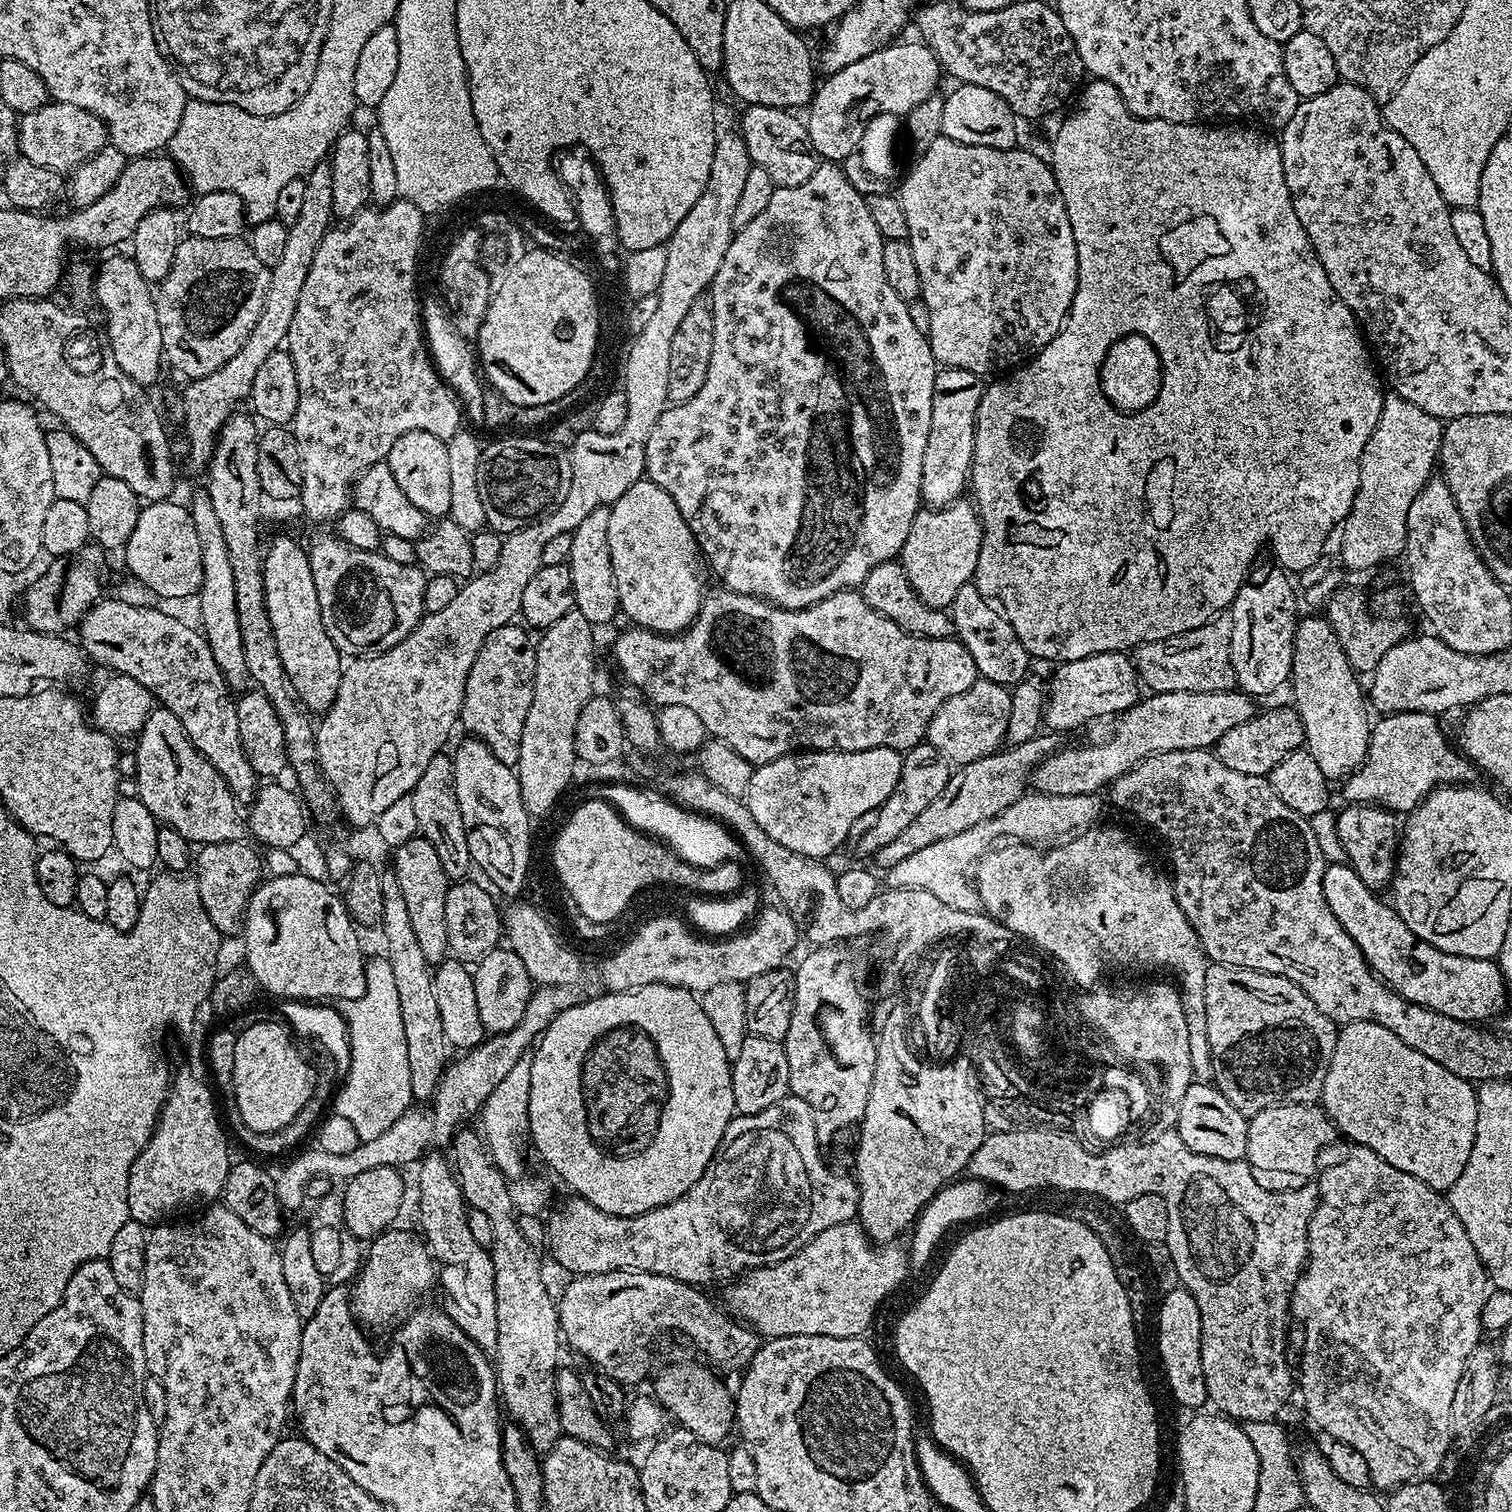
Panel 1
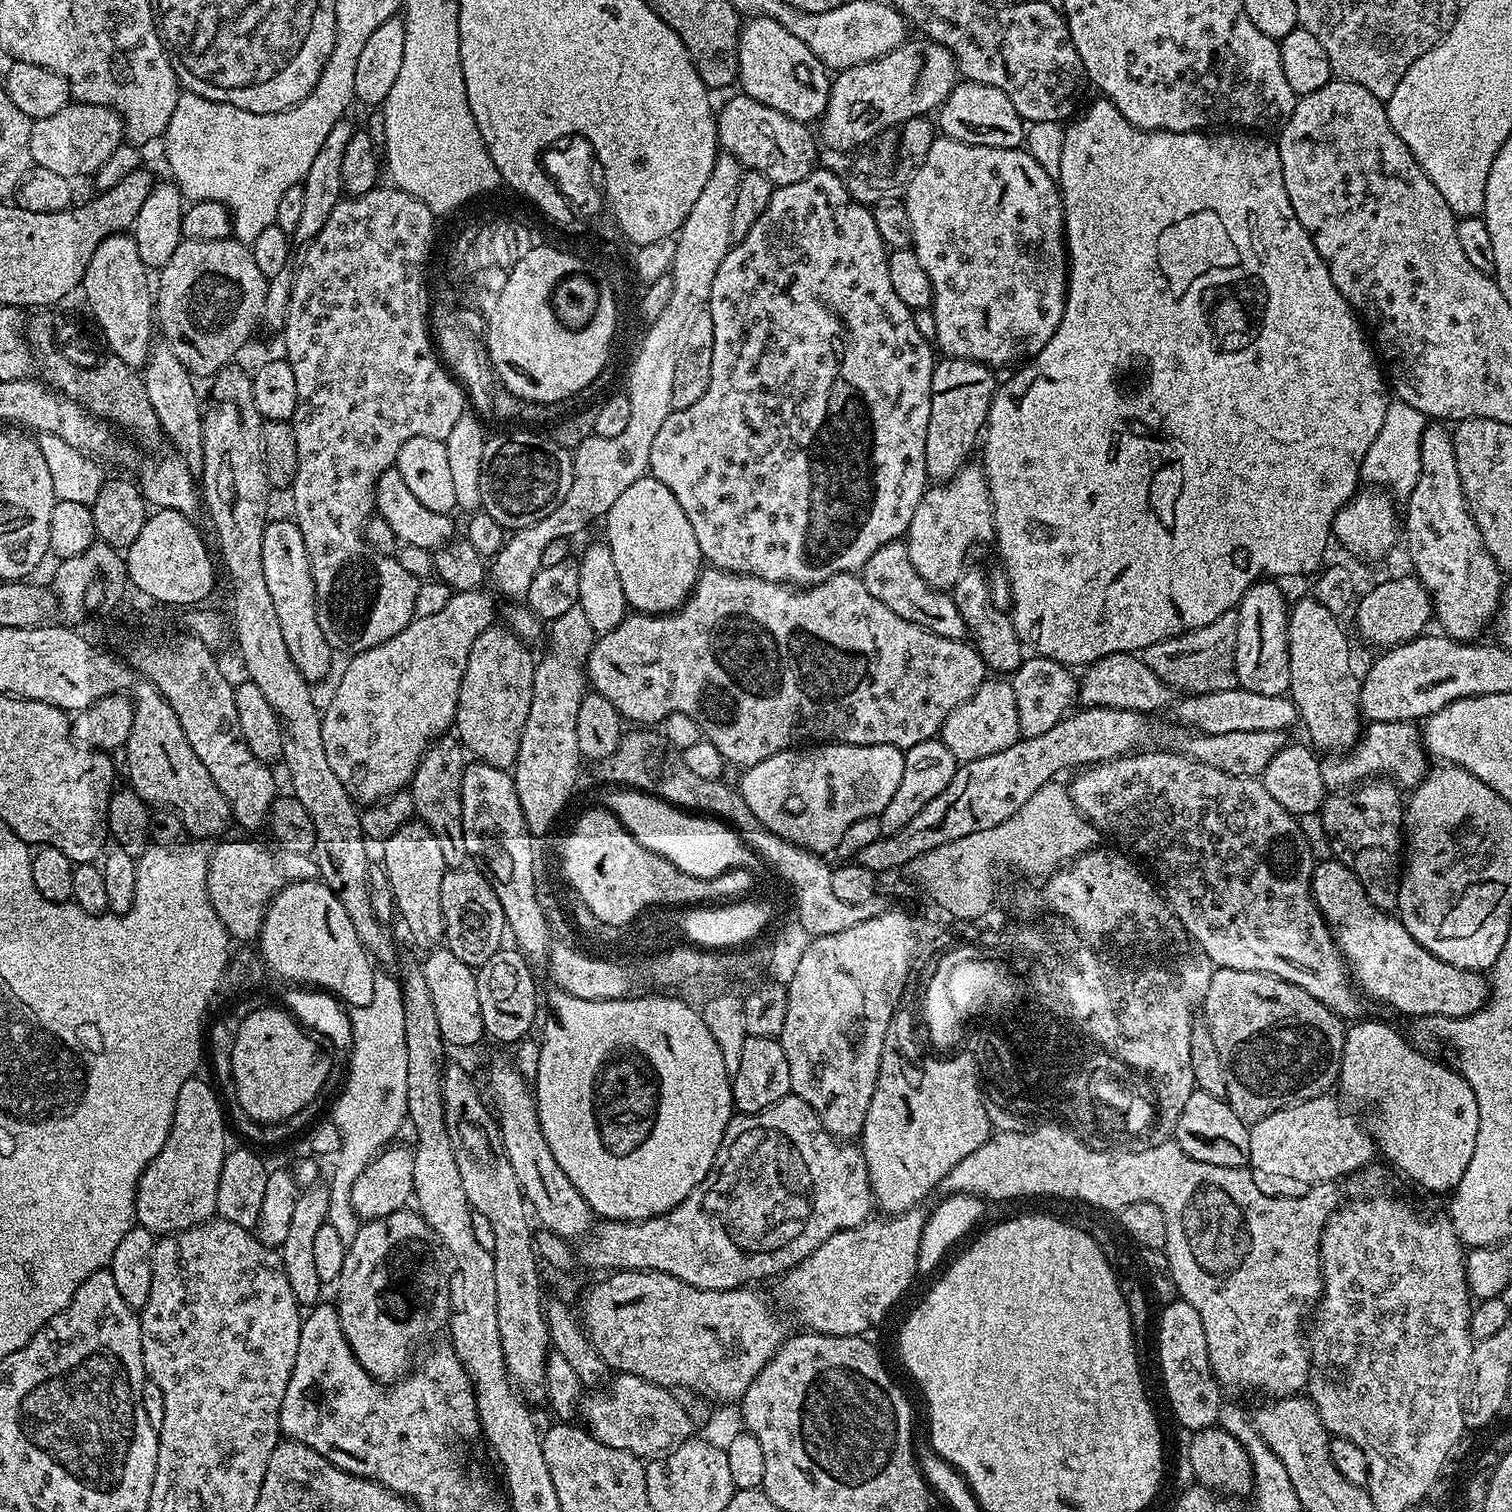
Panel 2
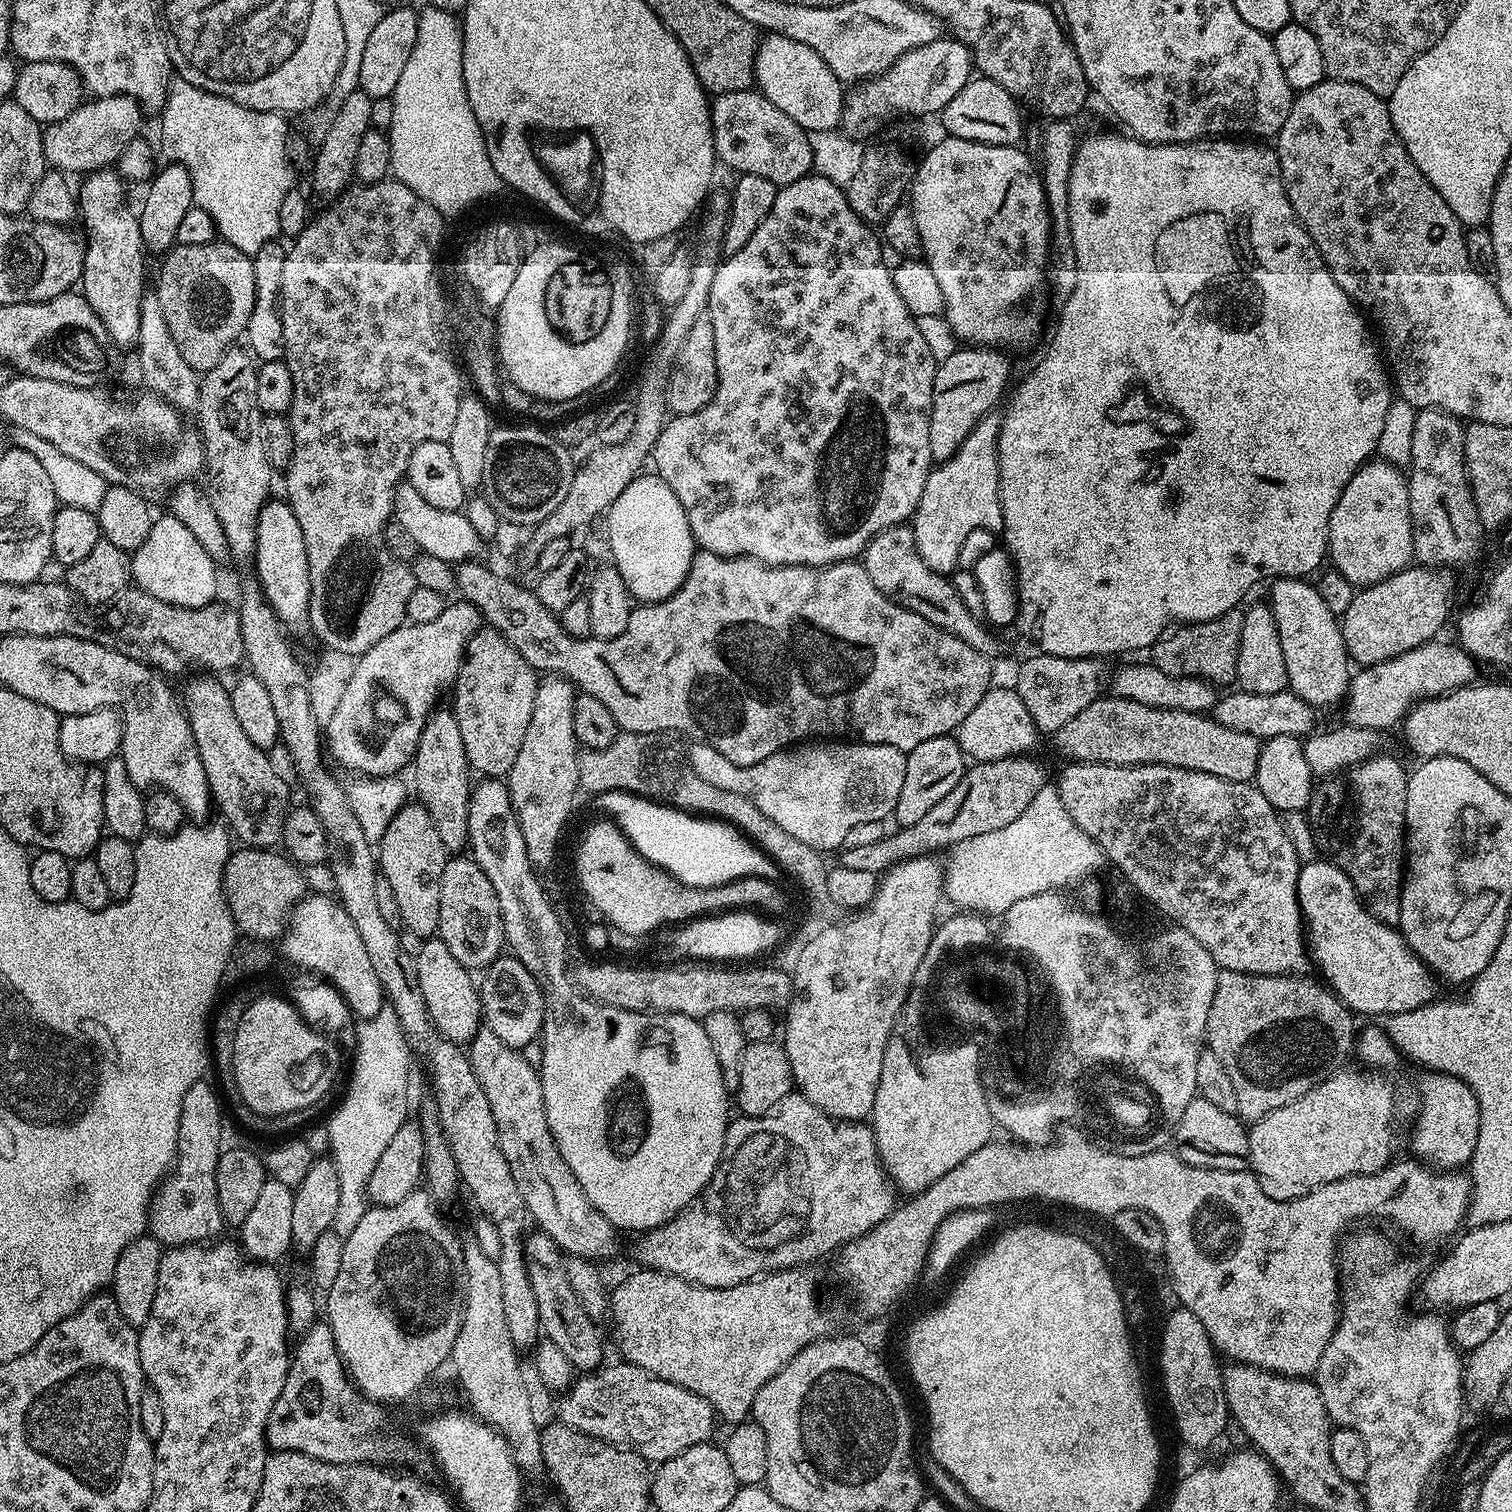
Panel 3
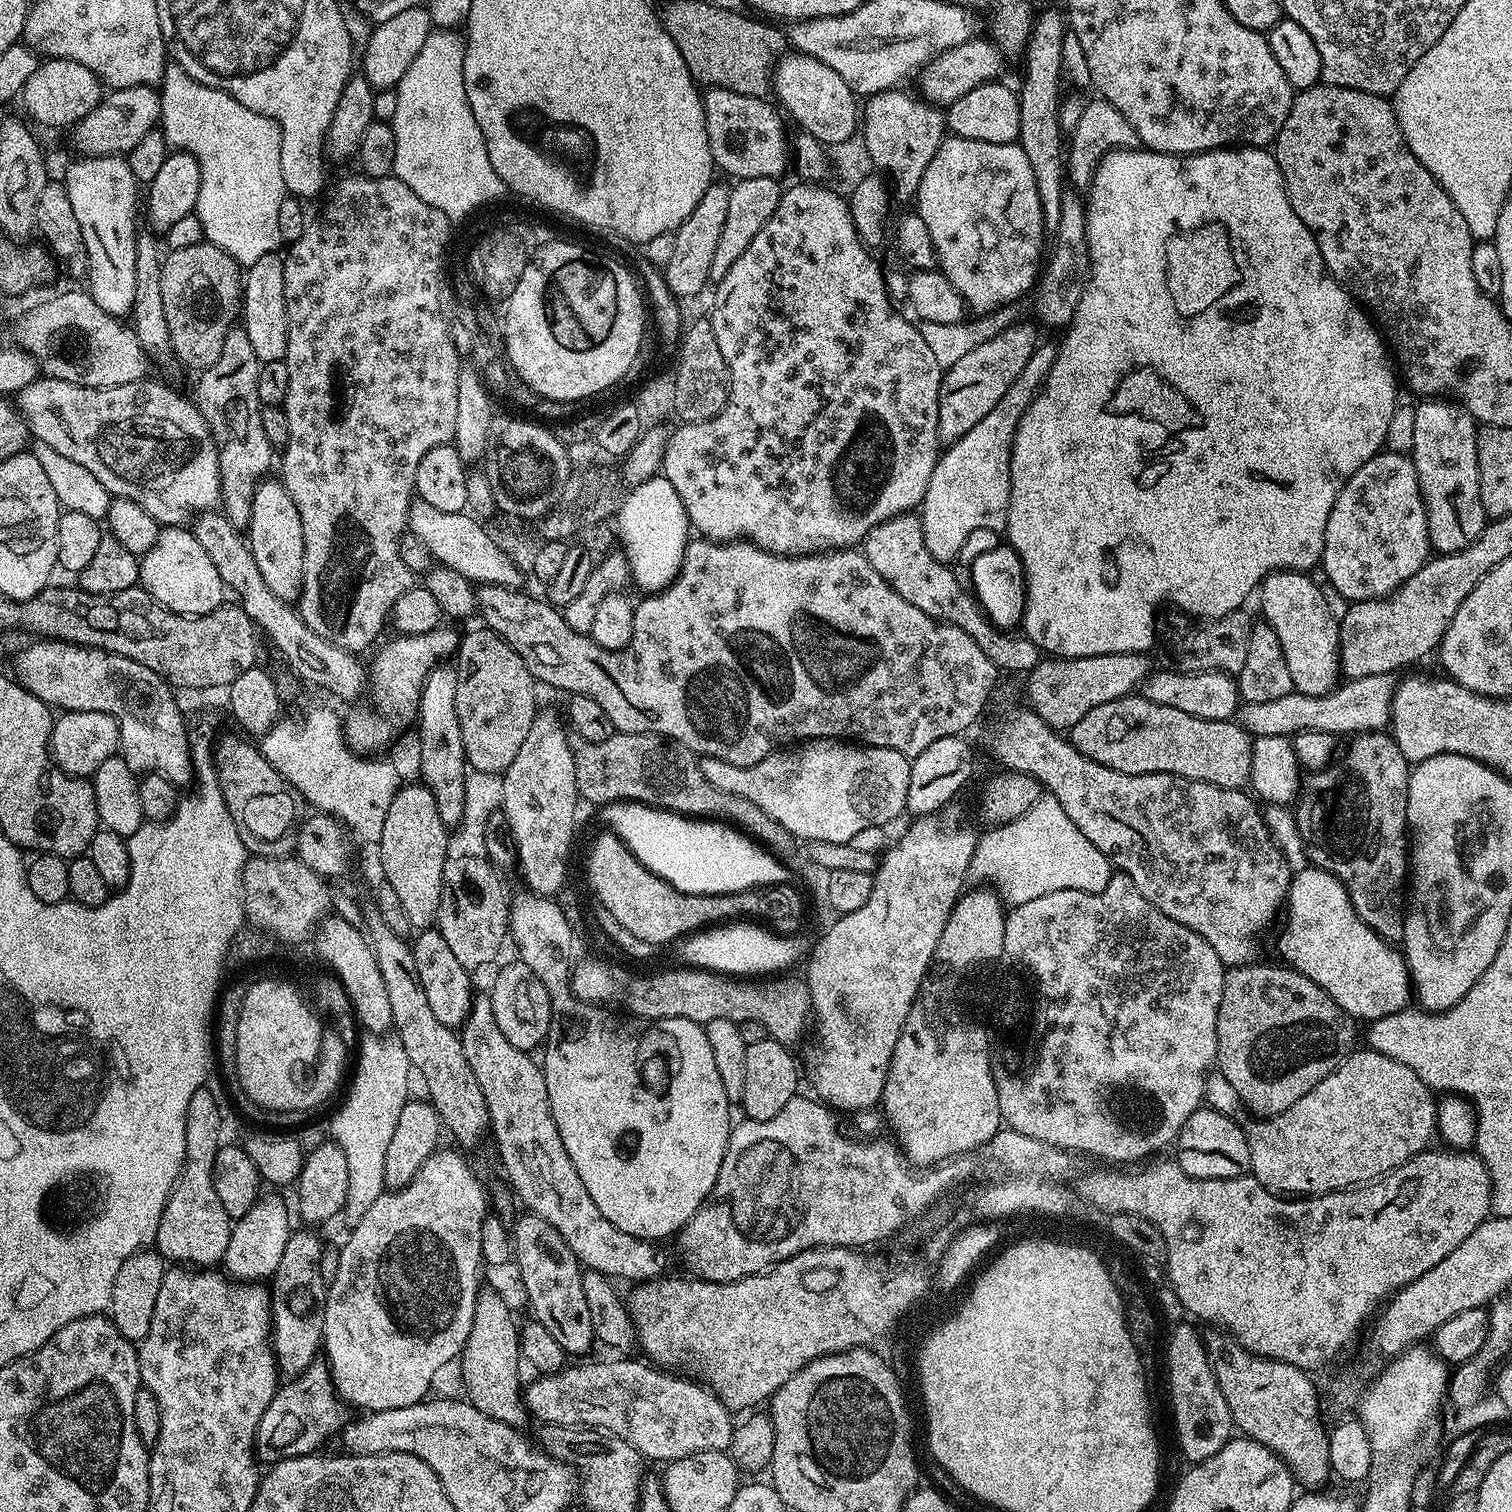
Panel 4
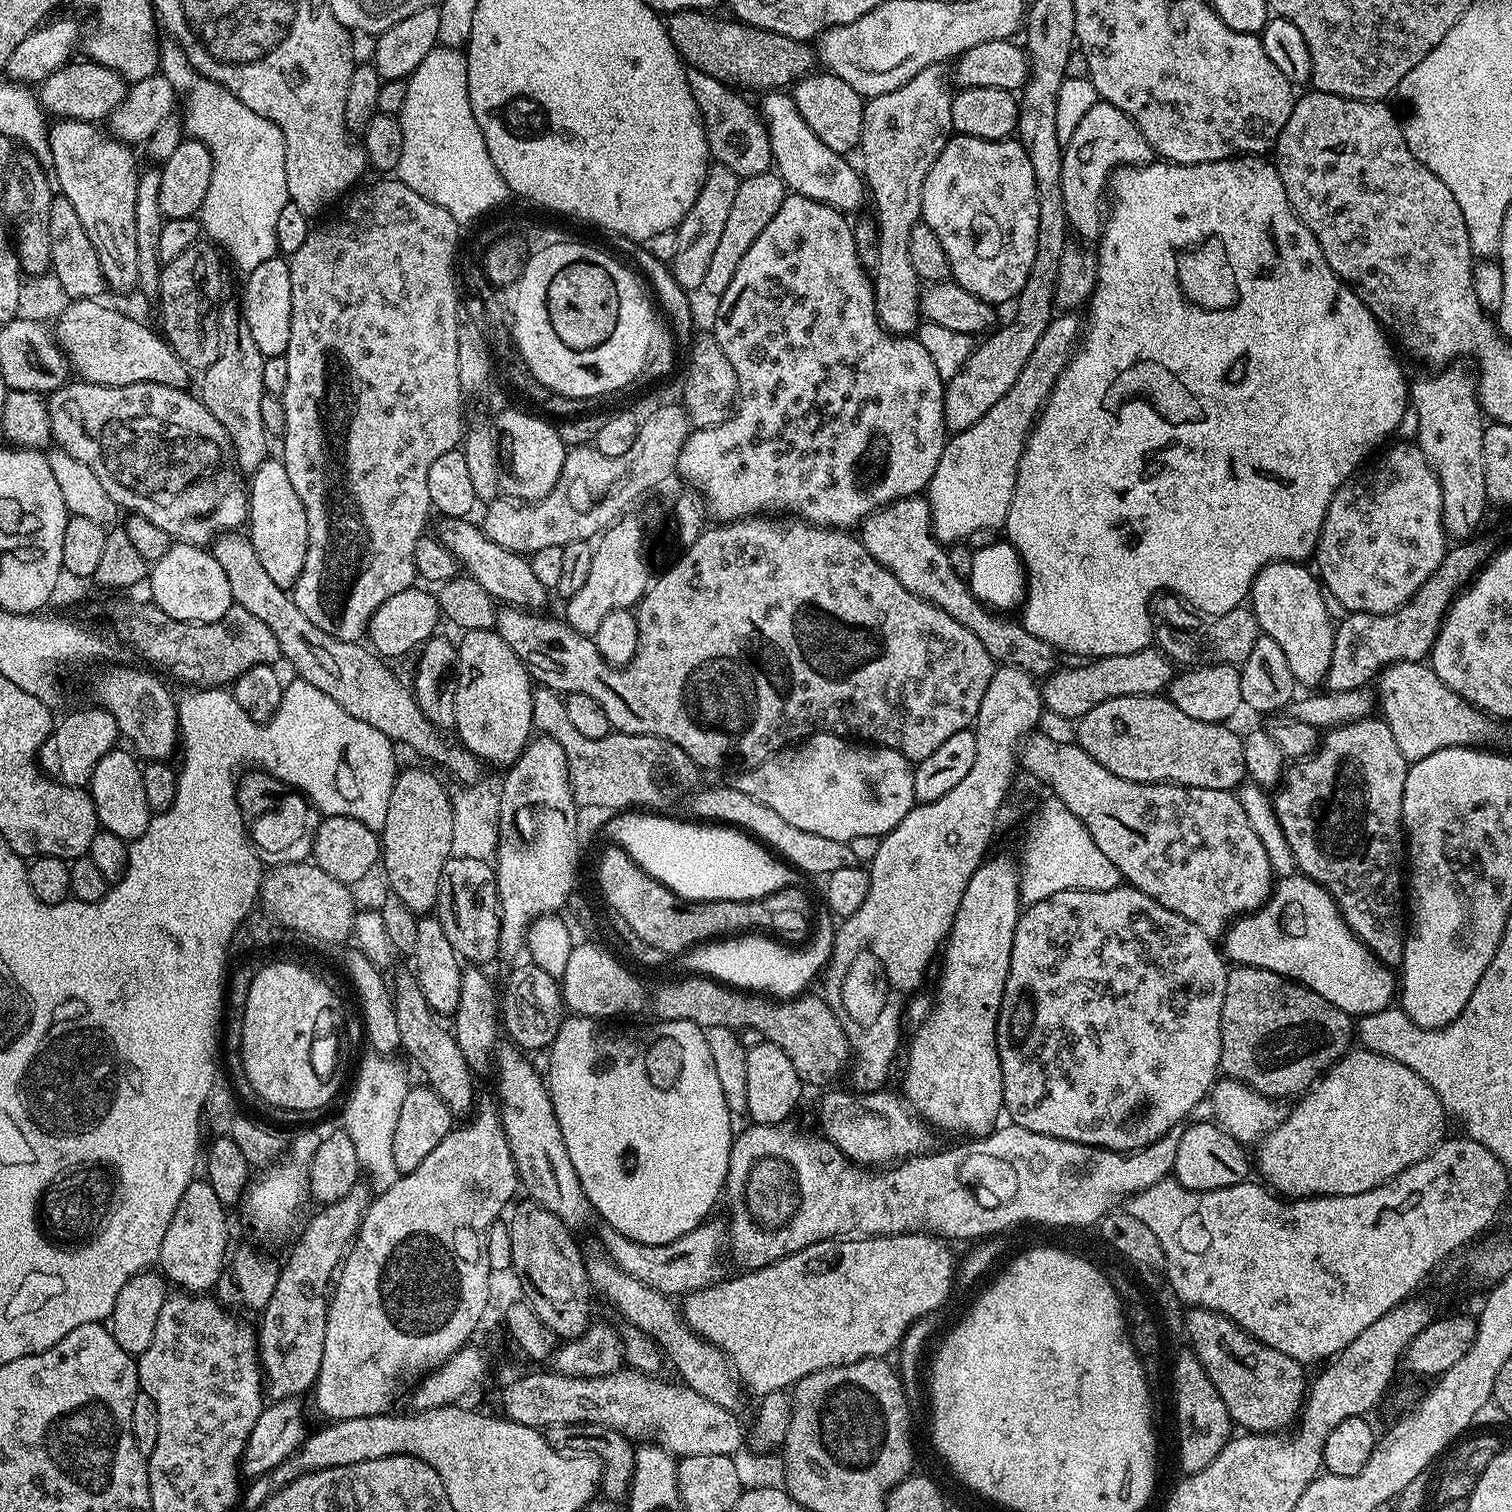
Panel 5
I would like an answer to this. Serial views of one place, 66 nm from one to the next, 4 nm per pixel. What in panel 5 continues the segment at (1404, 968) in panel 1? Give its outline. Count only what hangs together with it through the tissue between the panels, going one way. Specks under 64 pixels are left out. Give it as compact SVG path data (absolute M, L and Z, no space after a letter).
M1303 874L1283 877L1258 912L1250 912L1232 921L1222 937L1222 952L1233 965L1270 970L1298 984L1305 984L1314 990L1314 994L1326 998L1326 1002L1338 1006L1338 1010L1353 1018L1381 1012L1393 1003L1398 992L1398 980L1393 969L1382 963L1346 926L1331 894Z

